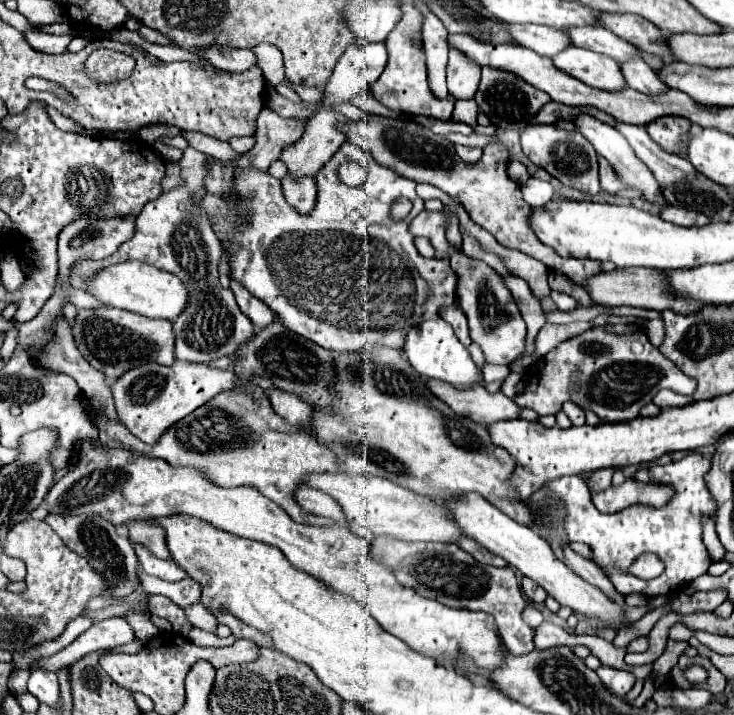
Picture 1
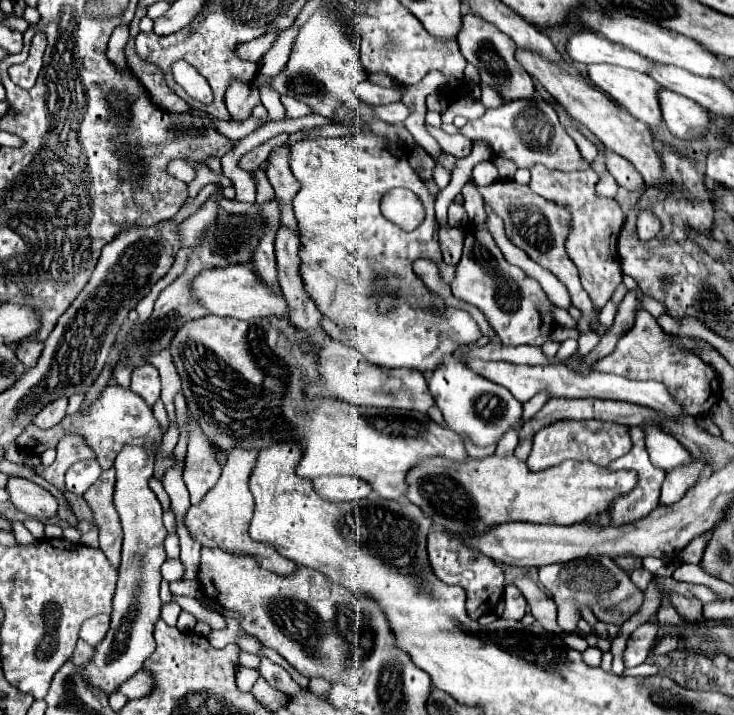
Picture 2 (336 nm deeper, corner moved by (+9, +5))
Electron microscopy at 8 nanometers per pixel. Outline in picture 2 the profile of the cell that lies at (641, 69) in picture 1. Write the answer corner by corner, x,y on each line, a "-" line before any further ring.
671,89
659,91
659,105
665,125
681,139
695,139
707,127
707,111
695,101

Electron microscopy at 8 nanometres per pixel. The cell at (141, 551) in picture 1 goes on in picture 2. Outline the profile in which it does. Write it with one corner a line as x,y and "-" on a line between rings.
169,535
165,539
165,553
169,559
179,559
179,539
177,535

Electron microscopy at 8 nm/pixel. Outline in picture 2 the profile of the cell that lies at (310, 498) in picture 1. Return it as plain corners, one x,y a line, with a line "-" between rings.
345,475
317,477
317,479
313,479
313,487
323,501
331,501
331,503
367,499
371,493
371,487
363,479
353,479
353,477
345,477

